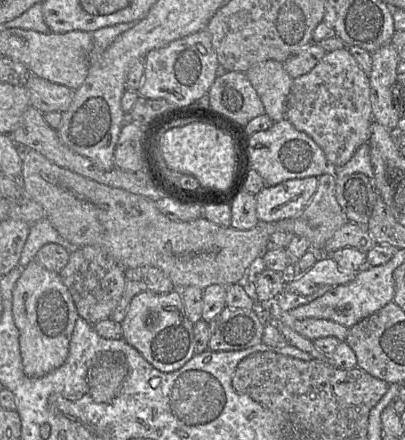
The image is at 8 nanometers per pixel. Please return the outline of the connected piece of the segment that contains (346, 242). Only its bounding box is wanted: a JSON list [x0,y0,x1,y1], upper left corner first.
[323,222,376,256]

